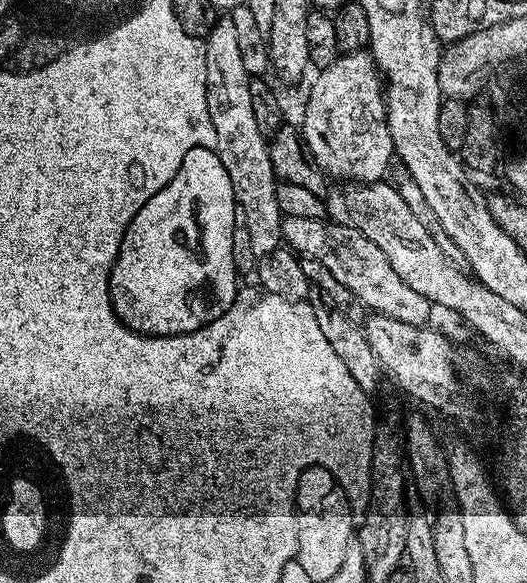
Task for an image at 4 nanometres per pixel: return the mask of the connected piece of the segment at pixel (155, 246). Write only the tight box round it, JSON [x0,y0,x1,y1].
[108,149,238,335]

